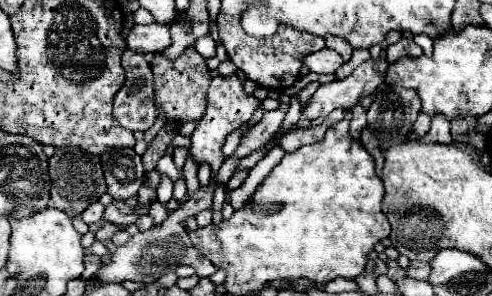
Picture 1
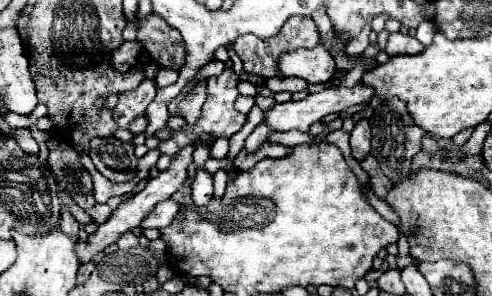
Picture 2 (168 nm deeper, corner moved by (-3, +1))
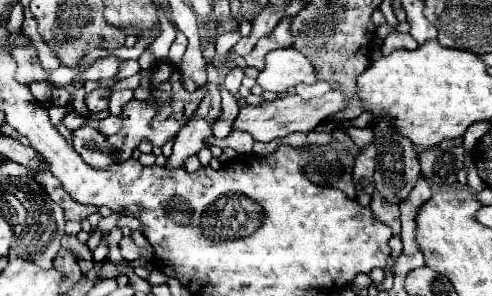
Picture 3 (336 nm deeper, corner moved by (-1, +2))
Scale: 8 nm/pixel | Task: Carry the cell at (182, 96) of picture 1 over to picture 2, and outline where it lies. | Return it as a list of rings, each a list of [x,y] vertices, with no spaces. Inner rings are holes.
[[[151,13],[149,17],[135,17],[137,21],[137,39],[143,43],[145,51],[157,61],[159,67],[181,69],[185,65],[185,49],[181,47],[181,33],[169,27],[159,15]]]

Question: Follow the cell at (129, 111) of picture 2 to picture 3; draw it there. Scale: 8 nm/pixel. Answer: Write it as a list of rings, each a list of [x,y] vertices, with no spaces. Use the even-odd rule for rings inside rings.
[[[109,116],[109,118],[105,118],[105,120],[99,122],[99,130],[101,130],[101,134],[111,136],[111,134],[119,132],[121,124],[123,124],[123,116]]]

